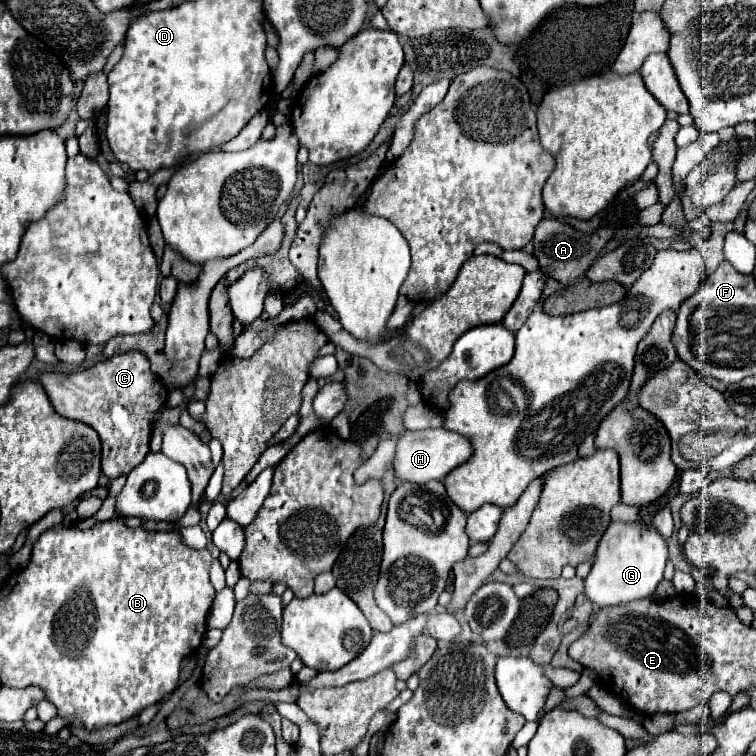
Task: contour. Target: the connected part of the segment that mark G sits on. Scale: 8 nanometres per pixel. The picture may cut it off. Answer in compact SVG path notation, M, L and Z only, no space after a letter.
M611 521L603 539L597 545L593 567L585 577L585 595L595 607L629 603L655 593L663 579L667 563L667 541L663 535L643 521Z

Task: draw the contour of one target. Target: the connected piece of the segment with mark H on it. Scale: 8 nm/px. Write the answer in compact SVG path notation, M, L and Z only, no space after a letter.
M425 429L425 431L403 431L397 439L397 451L395 451L395 477L399 481L411 481L411 483L427 483L431 479L443 479L451 469L459 467L463 461L467 461L473 455L473 447L469 439L463 435L451 433L447 429Z

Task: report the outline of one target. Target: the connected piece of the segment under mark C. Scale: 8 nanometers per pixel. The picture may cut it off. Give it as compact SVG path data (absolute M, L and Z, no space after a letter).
M129 351L115 355L107 361L99 361L89 369L75 373L41 373L39 383L45 387L53 409L75 421L91 425L103 443L101 471L113 481L121 475L129 475L145 455L149 453L153 415L167 403L167 387L161 377L151 373L147 355Z

